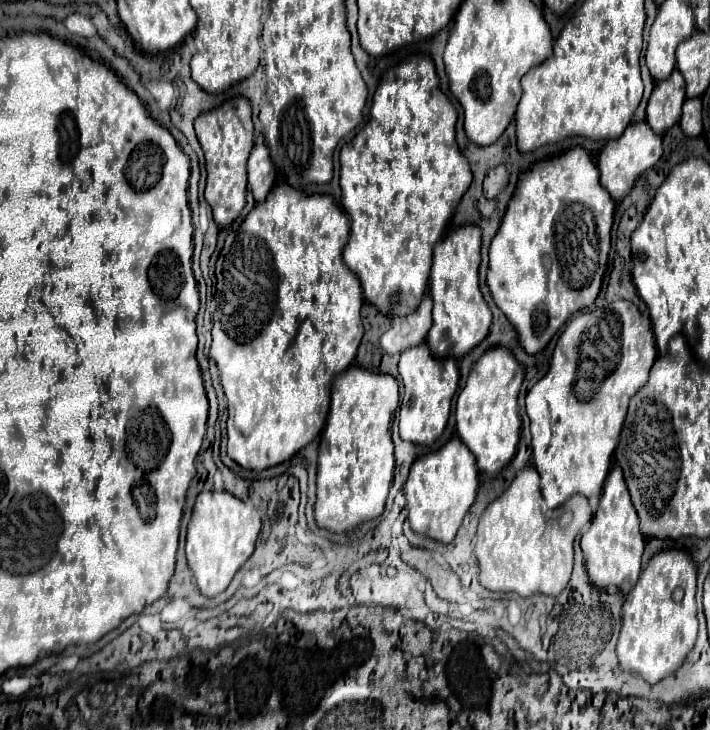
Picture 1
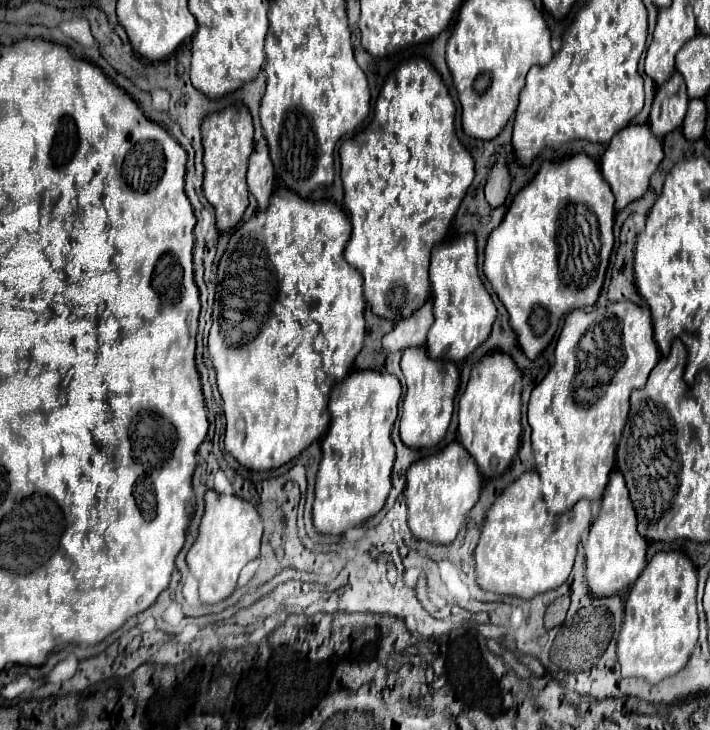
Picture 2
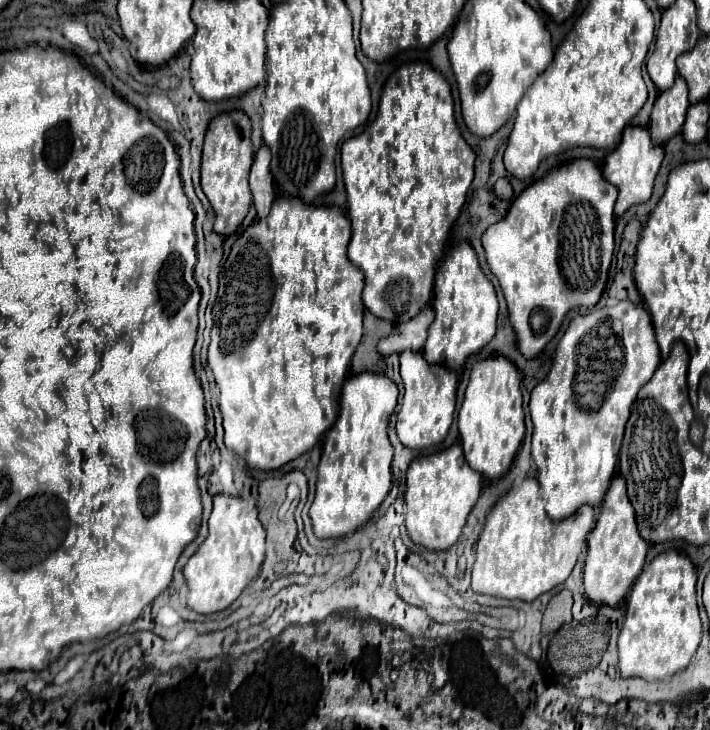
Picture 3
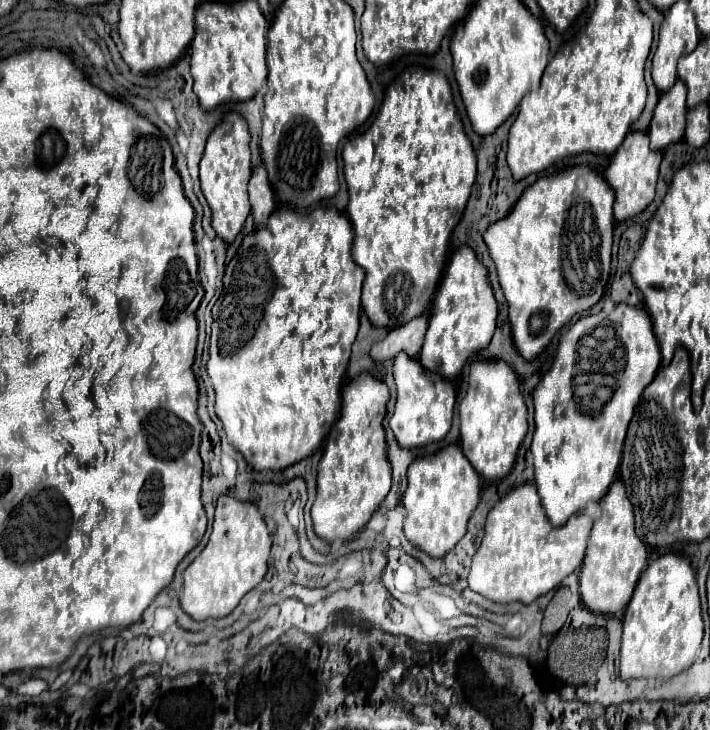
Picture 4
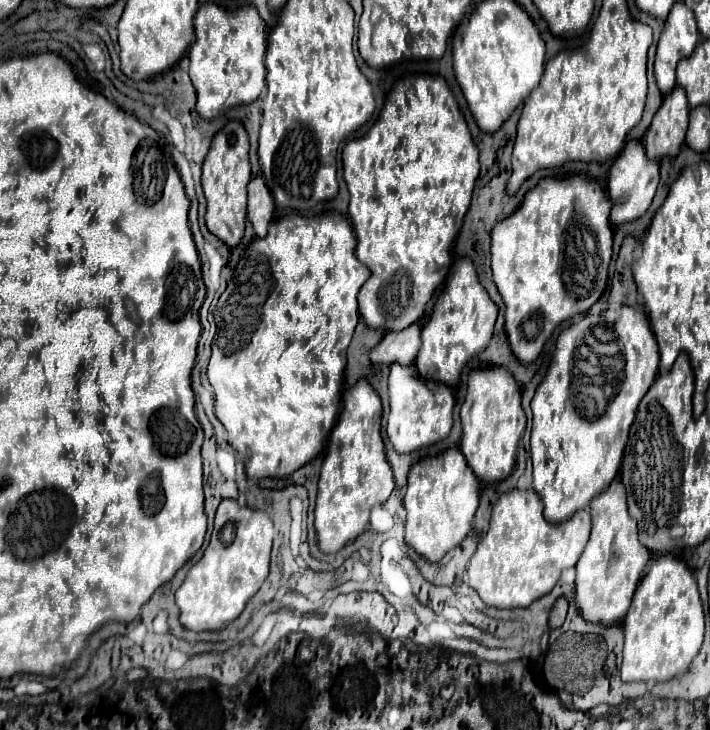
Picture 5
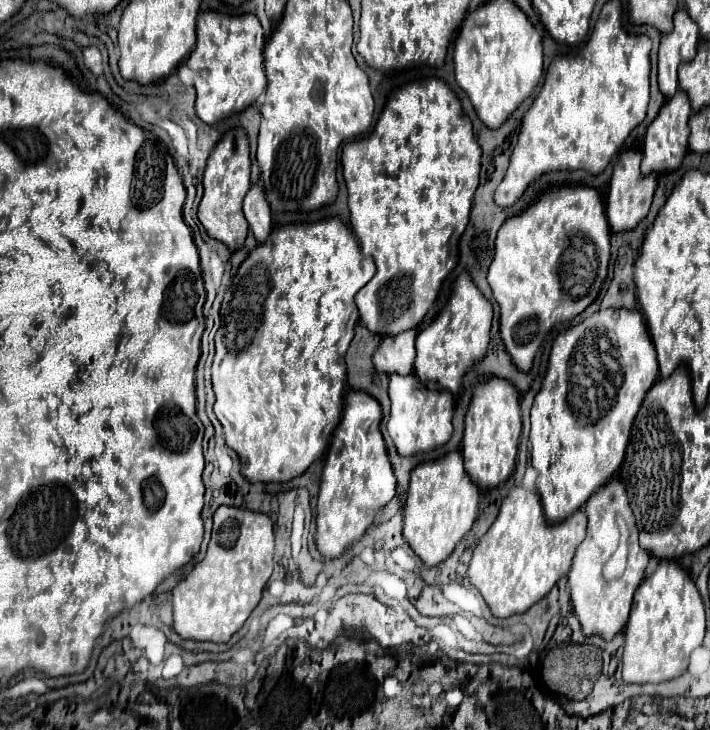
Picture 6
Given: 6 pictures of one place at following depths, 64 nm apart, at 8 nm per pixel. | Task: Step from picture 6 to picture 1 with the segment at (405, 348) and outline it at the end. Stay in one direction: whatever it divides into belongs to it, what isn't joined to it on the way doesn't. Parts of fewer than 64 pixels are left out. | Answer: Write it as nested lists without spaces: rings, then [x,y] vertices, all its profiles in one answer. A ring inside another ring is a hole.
[[[424,294],[420,306],[412,314],[392,320],[390,328],[380,336],[380,346],[388,354],[400,354],[412,346],[426,342],[430,326],[432,326],[432,298],[430,294]]]

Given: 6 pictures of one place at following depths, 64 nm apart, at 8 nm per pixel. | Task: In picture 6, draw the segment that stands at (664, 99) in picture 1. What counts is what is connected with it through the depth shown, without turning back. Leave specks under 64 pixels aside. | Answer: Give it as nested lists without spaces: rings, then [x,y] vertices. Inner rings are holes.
[[[678,90],[672,98],[666,100],[666,104],[660,108],[658,116],[654,118],[654,122],[648,126],[646,130],[646,136],[644,136],[644,146],[642,146],[642,154],[644,154],[644,160],[642,160],[642,172],[668,172],[668,170],[674,170],[680,166],[684,154],[688,152],[688,118],[692,114],[692,108],[690,108],[690,102],[688,102],[688,96]]]

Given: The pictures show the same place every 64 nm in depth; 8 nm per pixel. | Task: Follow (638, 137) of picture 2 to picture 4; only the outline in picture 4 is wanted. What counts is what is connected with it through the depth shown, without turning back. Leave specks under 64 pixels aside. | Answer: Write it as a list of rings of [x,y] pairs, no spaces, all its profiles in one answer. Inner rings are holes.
[[[628,132],[622,146],[612,154],[612,160],[604,172],[604,178],[616,190],[614,218],[618,222],[636,216],[654,200],[660,160],[662,160],[662,152],[650,148],[650,140],[648,140],[646,132]]]

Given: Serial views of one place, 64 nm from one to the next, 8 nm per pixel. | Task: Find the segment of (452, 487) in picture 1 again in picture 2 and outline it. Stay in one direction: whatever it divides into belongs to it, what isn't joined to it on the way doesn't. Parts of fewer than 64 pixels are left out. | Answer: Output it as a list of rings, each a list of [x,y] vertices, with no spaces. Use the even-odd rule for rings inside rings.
[[[460,442],[448,444],[442,452],[420,458],[408,468],[406,476],[406,504],[408,504],[408,526],[414,538],[428,540],[434,544],[450,544],[464,524],[466,514],[472,510],[480,496],[482,476],[476,462]]]

